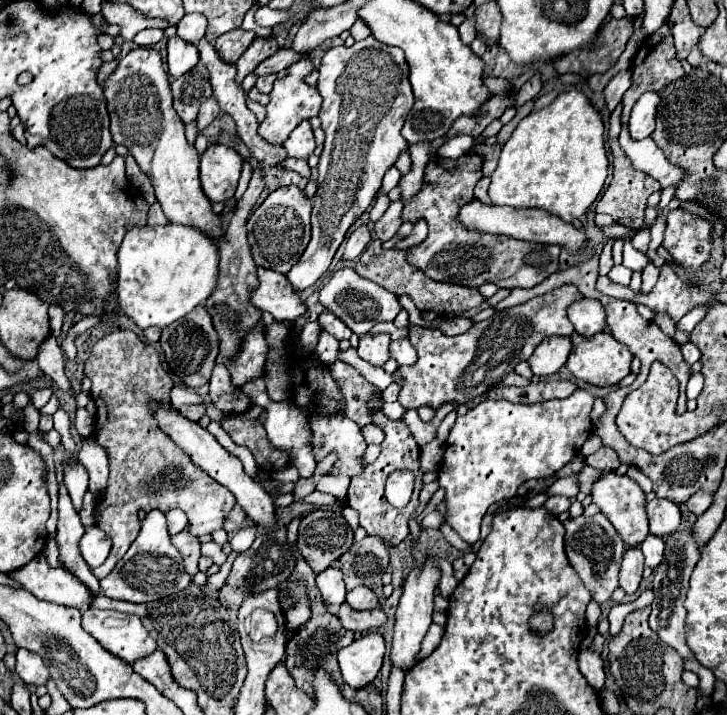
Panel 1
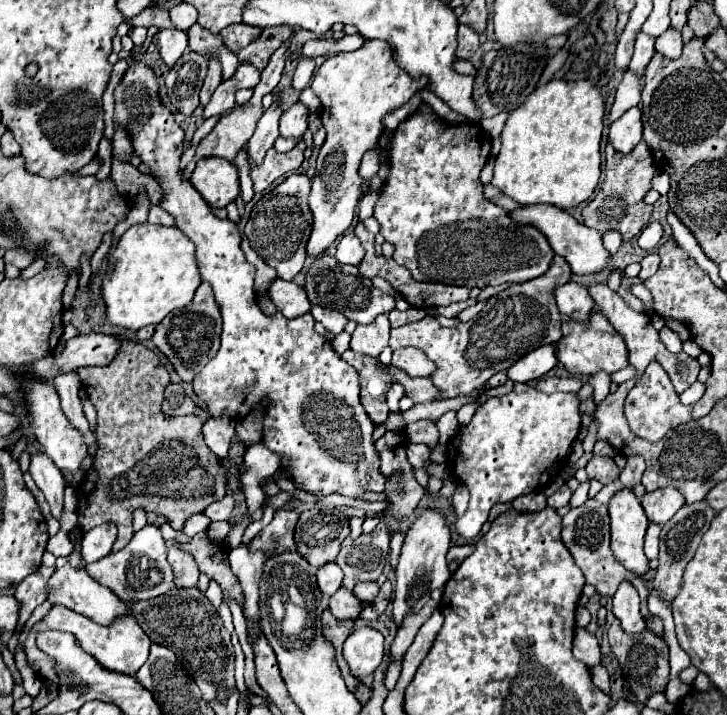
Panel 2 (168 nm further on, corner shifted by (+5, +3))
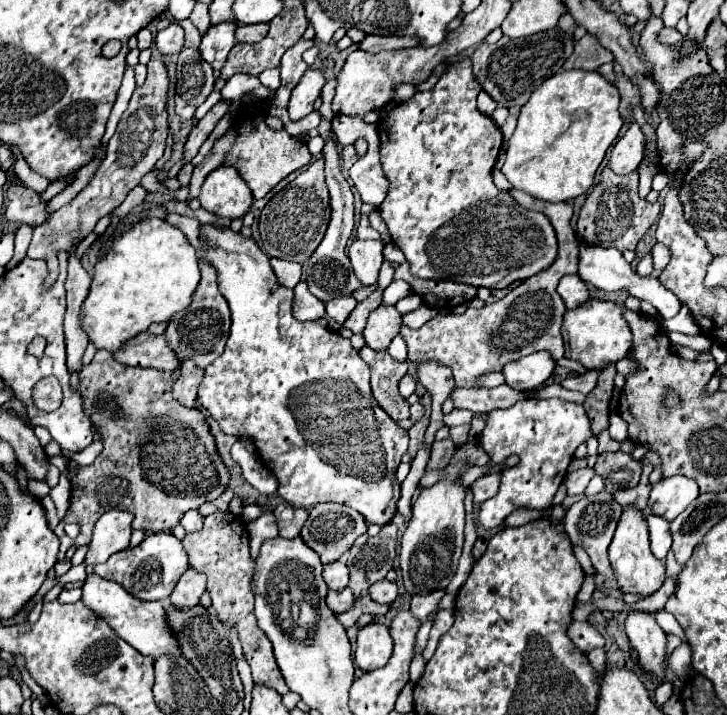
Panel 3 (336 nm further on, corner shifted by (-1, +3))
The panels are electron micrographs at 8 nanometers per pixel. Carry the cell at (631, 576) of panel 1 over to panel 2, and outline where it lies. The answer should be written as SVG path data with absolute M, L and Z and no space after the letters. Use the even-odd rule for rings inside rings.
M622 580L616 594L612 596L612 612L614 616L620 620L624 632L628 634L636 634L642 632L644 620L640 614L640 598L638 598L638 590L632 586L630 580Z

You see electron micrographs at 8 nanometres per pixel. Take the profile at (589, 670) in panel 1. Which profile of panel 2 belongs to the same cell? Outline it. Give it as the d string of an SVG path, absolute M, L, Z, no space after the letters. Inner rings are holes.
M578 628L576 636L574 636L572 654L574 654L576 660L584 662L588 668L598 666L600 664L600 646L598 646L596 636L586 632L584 628Z

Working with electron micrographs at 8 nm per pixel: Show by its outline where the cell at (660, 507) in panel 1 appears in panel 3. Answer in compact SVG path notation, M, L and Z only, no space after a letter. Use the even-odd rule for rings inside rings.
M670 476L662 478L652 486L652 494L648 500L648 510L666 518L668 522L676 518L686 506L698 496L698 484L686 476Z

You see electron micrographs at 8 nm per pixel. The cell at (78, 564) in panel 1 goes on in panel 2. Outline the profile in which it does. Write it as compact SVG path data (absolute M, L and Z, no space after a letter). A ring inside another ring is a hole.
M32 454L30 474L32 474L36 486L44 492L46 502L50 504L52 516L56 520L60 520L62 512L64 512L64 488L66 488L62 472L58 472L54 468L52 460L46 454Z

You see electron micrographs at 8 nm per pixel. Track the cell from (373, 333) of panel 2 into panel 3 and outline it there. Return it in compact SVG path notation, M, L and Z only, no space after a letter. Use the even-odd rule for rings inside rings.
M378 306L374 312L370 312L364 328L366 346L370 346L372 350L386 350L392 338L400 332L400 326L402 316L394 306Z

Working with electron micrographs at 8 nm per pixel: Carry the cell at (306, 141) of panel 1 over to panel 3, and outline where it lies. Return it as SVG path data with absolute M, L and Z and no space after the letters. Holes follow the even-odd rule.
M308 68L296 88L292 90L288 112L292 120L300 120L314 110L314 102L320 98L320 92L326 84L326 76L322 68Z

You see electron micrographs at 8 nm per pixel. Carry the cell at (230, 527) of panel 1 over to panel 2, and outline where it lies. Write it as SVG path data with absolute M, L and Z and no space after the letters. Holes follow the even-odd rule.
M224 496L220 502L212 502L212 506L208 506L208 510L204 510L204 514L214 522L214 520L230 520L232 518L232 510L234 510L234 498L232 496Z

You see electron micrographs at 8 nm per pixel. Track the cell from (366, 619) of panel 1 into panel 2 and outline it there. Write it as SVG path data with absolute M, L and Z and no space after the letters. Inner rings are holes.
M340 588L332 598L330 598L330 606L332 614L338 618L338 620L358 620L360 618L360 612L364 610L362 602L348 590Z

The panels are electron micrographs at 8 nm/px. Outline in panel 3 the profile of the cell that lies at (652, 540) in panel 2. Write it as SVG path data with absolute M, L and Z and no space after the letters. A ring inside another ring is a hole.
M646 514L646 524L648 524L648 534L650 534L650 548L652 554L658 560L664 560L670 546L672 546L672 536L670 536L670 522L664 520L662 516Z

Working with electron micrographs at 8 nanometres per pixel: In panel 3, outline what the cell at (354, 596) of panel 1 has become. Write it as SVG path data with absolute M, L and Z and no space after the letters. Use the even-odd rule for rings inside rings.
M380 580L374 586L370 586L368 592L370 592L372 600L376 600L378 604L392 604L398 596L398 586L396 586L396 582Z

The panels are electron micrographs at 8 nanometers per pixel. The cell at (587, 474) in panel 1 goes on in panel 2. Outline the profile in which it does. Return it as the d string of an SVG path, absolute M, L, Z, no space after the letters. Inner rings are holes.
M594 456L588 466L586 466L586 472L588 472L588 478L596 478L598 482L602 484L610 484L618 478L620 474L620 468L614 464L612 458L602 458L602 456Z

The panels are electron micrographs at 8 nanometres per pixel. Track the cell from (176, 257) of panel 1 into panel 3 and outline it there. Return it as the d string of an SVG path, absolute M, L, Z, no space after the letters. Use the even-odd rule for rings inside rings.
M144 218L142 222L134 224L128 232L124 232L108 250L102 260L94 266L92 286L82 304L82 330L88 334L90 342L96 350L118 352L122 346L138 336L140 332L148 330L152 322L166 322L178 310L184 310L190 304L190 296L200 282L200 268L196 250L186 242L186 236L170 226L166 220L160 218Z

